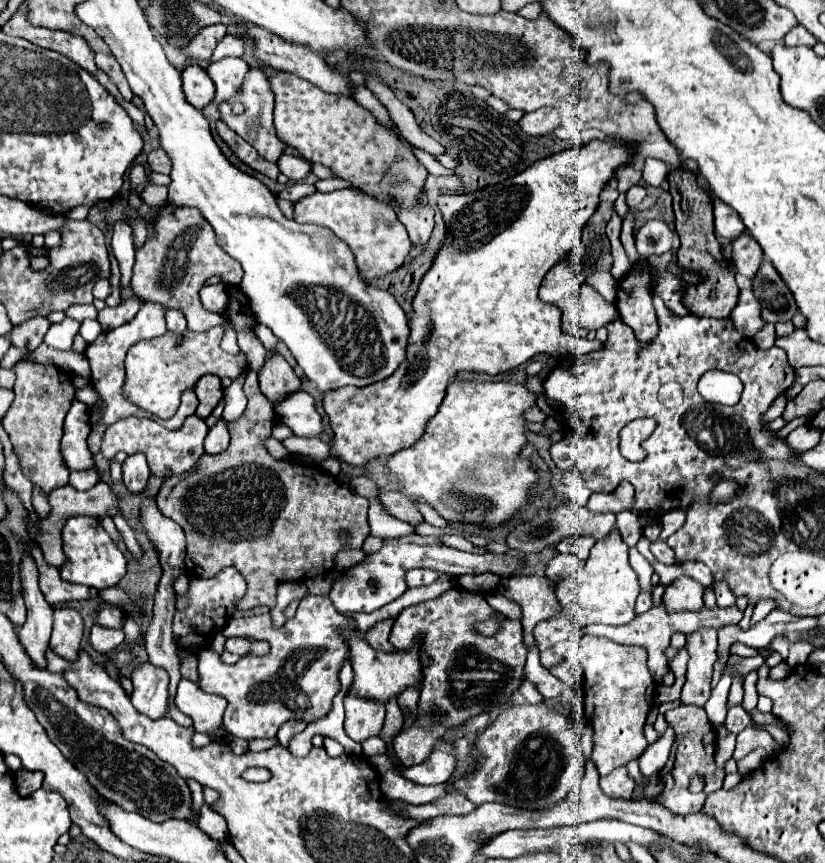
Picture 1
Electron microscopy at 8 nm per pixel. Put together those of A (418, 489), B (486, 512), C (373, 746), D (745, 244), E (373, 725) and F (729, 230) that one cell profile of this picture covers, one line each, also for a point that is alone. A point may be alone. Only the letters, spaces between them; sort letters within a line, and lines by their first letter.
A B
C
D
E
F

